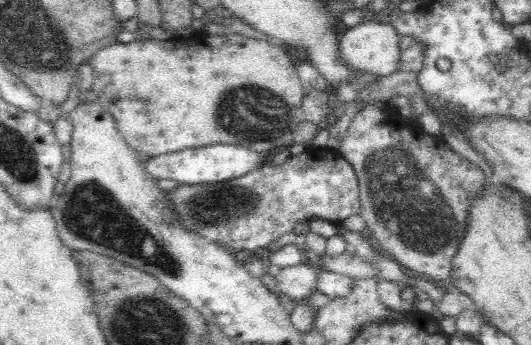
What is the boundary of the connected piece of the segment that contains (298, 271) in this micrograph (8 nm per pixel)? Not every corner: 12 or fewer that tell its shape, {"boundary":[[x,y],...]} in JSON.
{"boundary":[[316,265],[282,268],[279,291],[299,302],[316,291]]}

